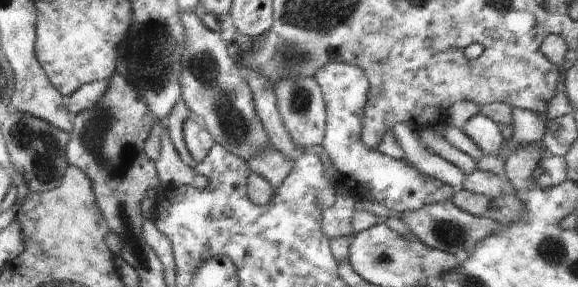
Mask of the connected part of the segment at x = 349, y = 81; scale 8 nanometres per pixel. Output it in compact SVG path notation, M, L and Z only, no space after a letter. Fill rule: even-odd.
M328 63L314 75L326 105L326 134L322 143L339 177L353 180L353 194L383 205L394 214L420 210L423 206L452 201L454 189L415 169L405 158L395 160L362 142L362 112L370 83L363 70L346 63Z

